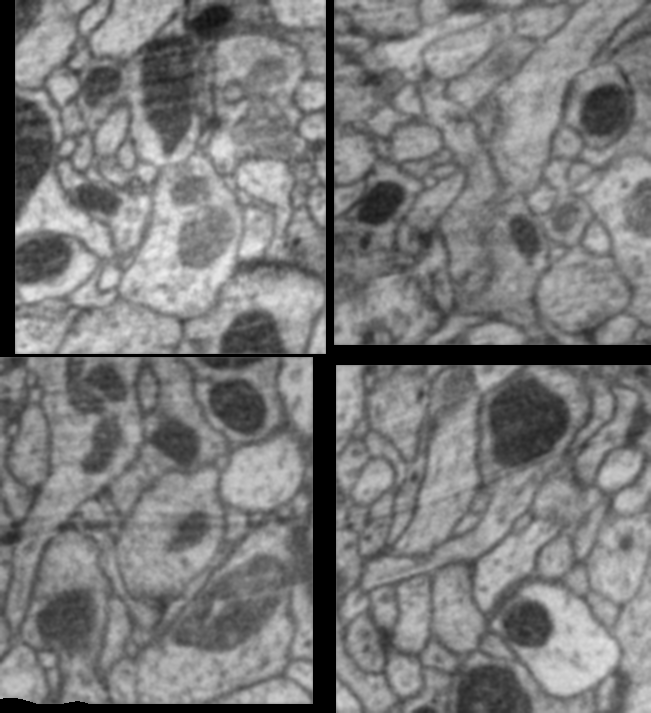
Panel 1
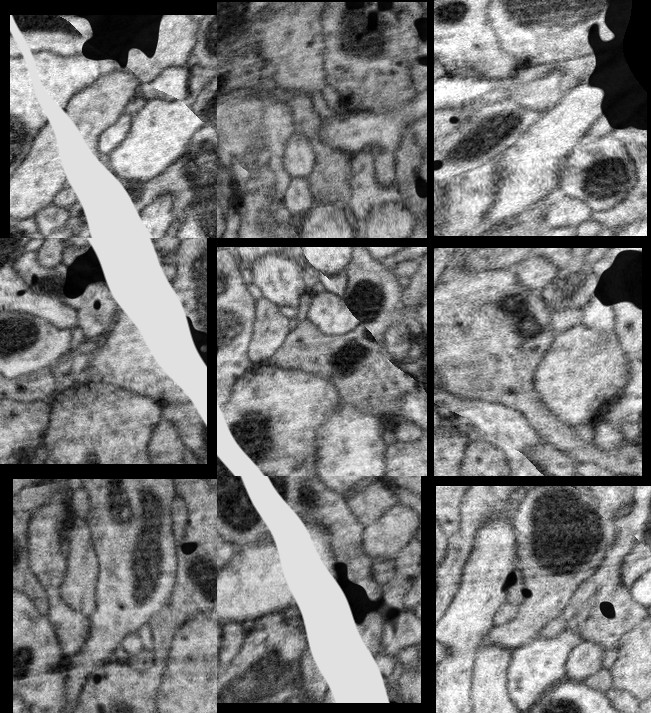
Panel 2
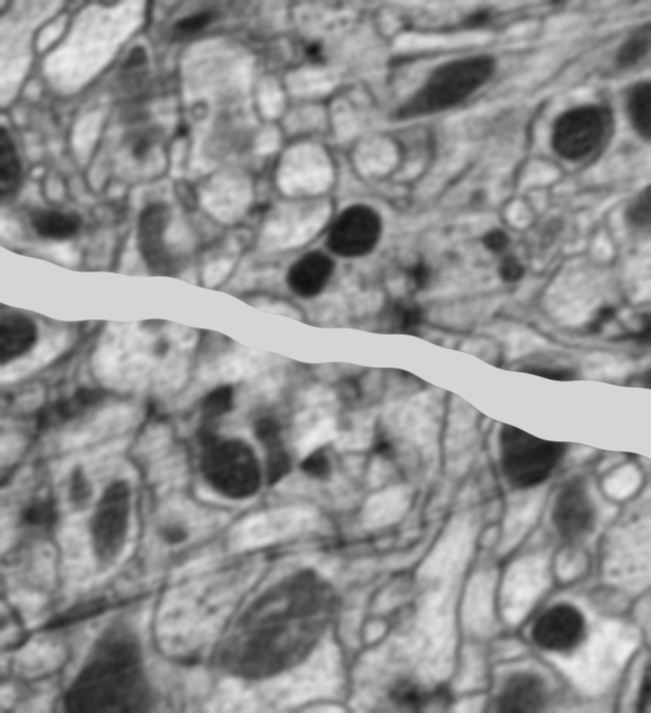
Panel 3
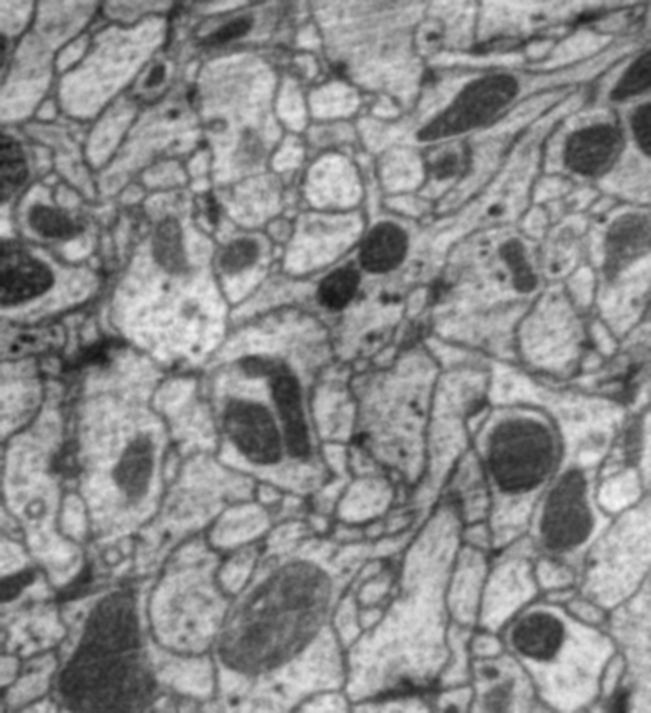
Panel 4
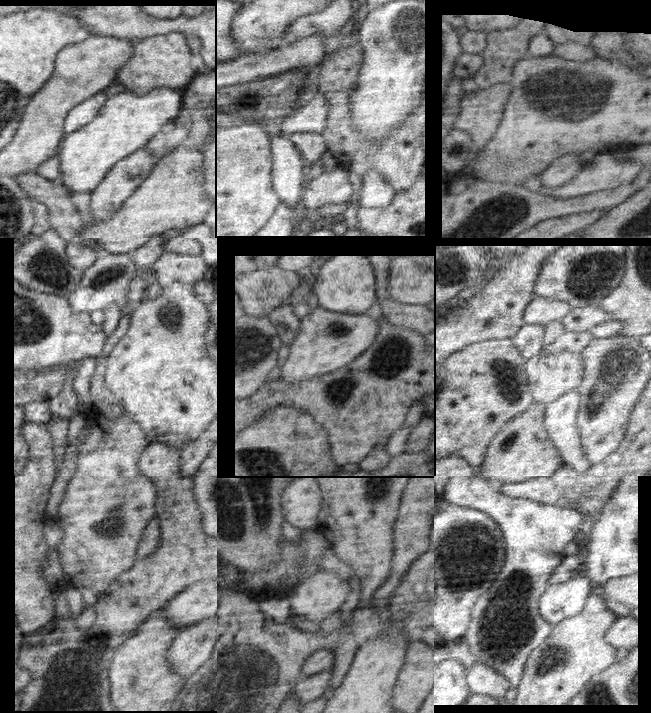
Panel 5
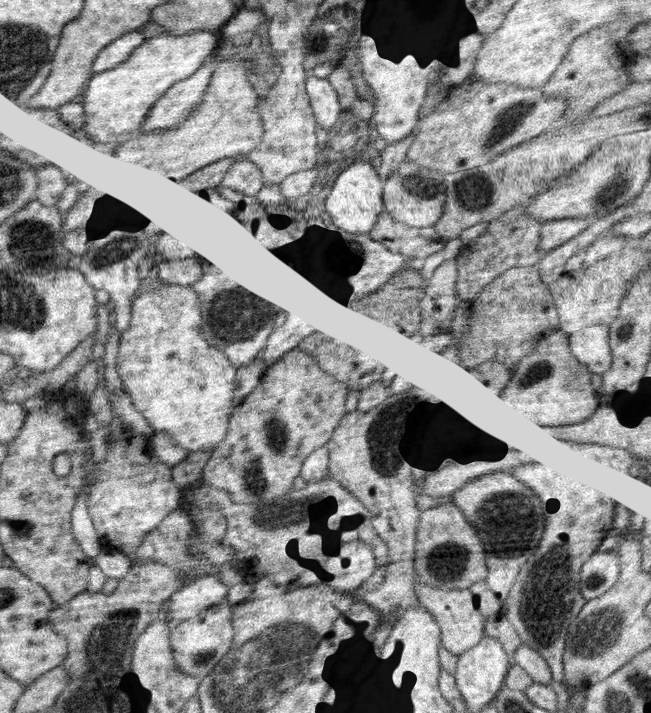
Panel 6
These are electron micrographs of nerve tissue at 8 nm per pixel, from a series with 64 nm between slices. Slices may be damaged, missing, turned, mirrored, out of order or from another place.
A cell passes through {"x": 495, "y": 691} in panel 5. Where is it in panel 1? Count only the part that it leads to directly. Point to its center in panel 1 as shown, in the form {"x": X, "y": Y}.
{"x": 553, "y": 562}

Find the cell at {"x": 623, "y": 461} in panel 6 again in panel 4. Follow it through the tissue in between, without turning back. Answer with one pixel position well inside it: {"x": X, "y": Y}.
{"x": 566, "y": 522}

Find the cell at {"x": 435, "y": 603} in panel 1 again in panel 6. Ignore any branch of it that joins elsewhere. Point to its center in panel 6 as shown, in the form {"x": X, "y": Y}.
{"x": 461, "y": 622}

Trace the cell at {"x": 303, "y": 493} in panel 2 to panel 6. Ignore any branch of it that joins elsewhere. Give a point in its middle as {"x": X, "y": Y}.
{"x": 295, "y": 409}

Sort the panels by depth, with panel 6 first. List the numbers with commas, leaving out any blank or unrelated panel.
6, 5, 4, 3, 2, 1

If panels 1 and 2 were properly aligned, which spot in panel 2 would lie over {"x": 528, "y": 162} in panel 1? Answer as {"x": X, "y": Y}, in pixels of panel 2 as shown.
{"x": 522, "y": 231}

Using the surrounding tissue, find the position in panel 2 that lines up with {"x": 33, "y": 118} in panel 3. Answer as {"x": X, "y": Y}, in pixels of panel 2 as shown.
{"x": 58, "y": 224}

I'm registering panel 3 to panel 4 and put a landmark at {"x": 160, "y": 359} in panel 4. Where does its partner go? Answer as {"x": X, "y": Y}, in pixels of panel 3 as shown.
{"x": 136, "y": 406}

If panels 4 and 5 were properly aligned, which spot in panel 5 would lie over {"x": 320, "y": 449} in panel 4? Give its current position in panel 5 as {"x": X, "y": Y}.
{"x": 285, "y": 534}

